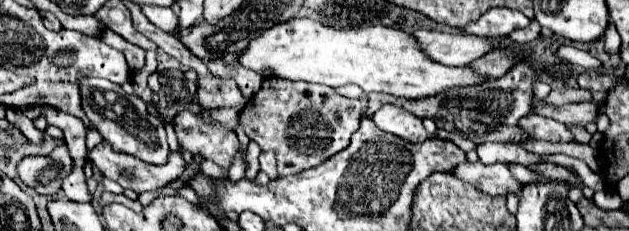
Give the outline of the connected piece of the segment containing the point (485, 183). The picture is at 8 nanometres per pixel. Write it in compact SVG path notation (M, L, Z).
M480 161L476 163L462 163L456 167L454 175L462 181L472 183L478 191L484 191L490 197L506 197L510 193L520 195L520 187L524 187L504 163L484 165Z

